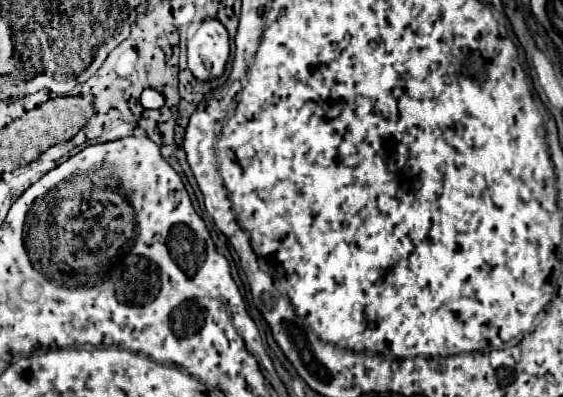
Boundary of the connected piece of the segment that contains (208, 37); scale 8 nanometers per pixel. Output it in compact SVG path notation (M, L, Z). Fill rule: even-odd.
M206 20L188 40L188 68L200 82L212 82L226 70L230 38L218 20Z

